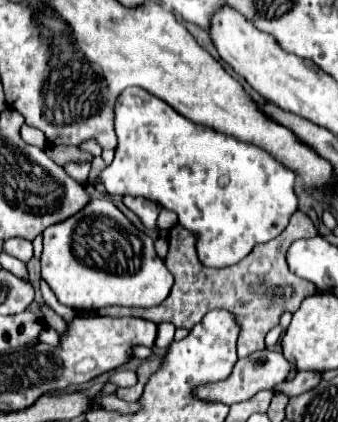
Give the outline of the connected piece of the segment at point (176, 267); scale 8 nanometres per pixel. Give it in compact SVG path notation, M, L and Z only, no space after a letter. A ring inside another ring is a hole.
M297 211L285 231L277 235L269 243L257 245L245 259L239 263L225 267L225 269L209 269L201 265L195 253L195 235L183 229L181 225L175 225L169 229L169 251L165 257L165 265L175 277L173 291L169 297L157 305L157 307L105 307L99 309L99 315L109 315L109 317L141 317L147 321L169 321L177 329L193 329L205 313L213 309L225 309L235 315L235 321L239 323L239 345L237 353L239 357L247 357L253 351L259 351L265 347L263 339L265 335L279 325L279 319L285 311L295 313L305 297L311 297L317 287L311 283L305 283L297 275L293 275L287 267L287 249L293 243L293 239L301 237L313 237L317 235L317 229L309 215L303 211ZM261 271L261 273L259 273Z

